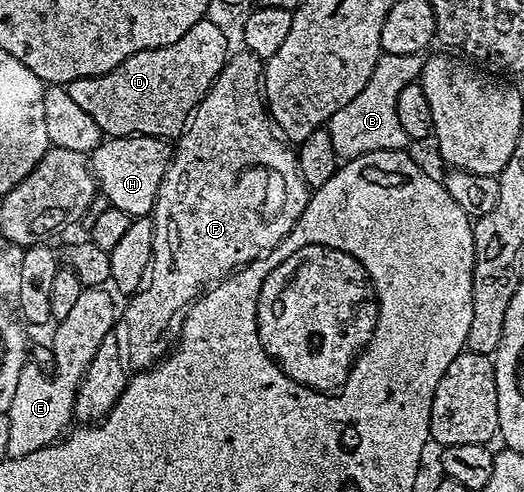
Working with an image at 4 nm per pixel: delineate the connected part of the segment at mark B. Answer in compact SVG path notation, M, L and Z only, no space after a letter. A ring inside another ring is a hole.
M383 53L380 56L377 67L373 67L373 75L369 75L369 83L361 87L361 95L345 103L345 107L334 113L325 126L329 139L333 139L333 151L340 159L352 161L369 151L408 148L409 139L401 127L401 119L397 119L397 95L401 95L401 87L420 80L423 63L424 58L418 53L413 55Z

